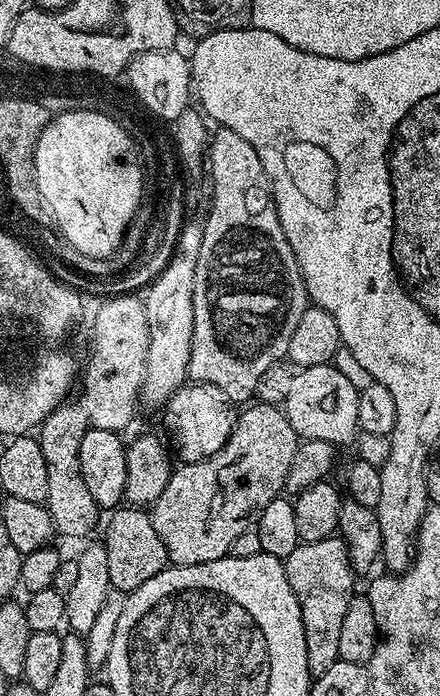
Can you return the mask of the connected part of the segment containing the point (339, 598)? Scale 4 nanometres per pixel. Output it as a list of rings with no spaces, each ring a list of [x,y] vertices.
[[[336,534],[318,542],[301,542],[294,550],[290,550],[288,556],[283,557],[283,562],[290,590],[294,590],[294,598],[298,598],[302,610],[302,630],[306,630],[306,662],[310,674],[315,678],[326,674],[326,670],[340,659],[340,631],[358,576],[352,571],[348,548]]]

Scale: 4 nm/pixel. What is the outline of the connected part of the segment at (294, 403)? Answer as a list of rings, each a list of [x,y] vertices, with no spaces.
[[[335,363],[299,369],[284,392],[282,407],[300,440],[321,440],[337,446],[351,445],[358,435],[360,388]]]

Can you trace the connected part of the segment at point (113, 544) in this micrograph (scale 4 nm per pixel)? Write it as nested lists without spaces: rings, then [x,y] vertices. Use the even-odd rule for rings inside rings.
[[[120,506],[109,516],[112,517],[109,518],[108,525],[107,520],[103,525],[102,543],[110,569],[110,582],[115,591],[127,594],[142,586],[142,582],[154,578],[154,574],[169,567],[170,561],[166,546],[162,546],[162,538],[158,538],[158,530],[154,530],[151,515],[143,507]]]

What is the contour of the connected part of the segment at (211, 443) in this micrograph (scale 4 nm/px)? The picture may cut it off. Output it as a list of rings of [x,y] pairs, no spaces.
[[[190,382],[179,388],[163,409],[164,426],[170,436],[169,443],[183,463],[193,464],[212,457],[227,444],[238,415],[235,403],[218,386],[210,383]]]

